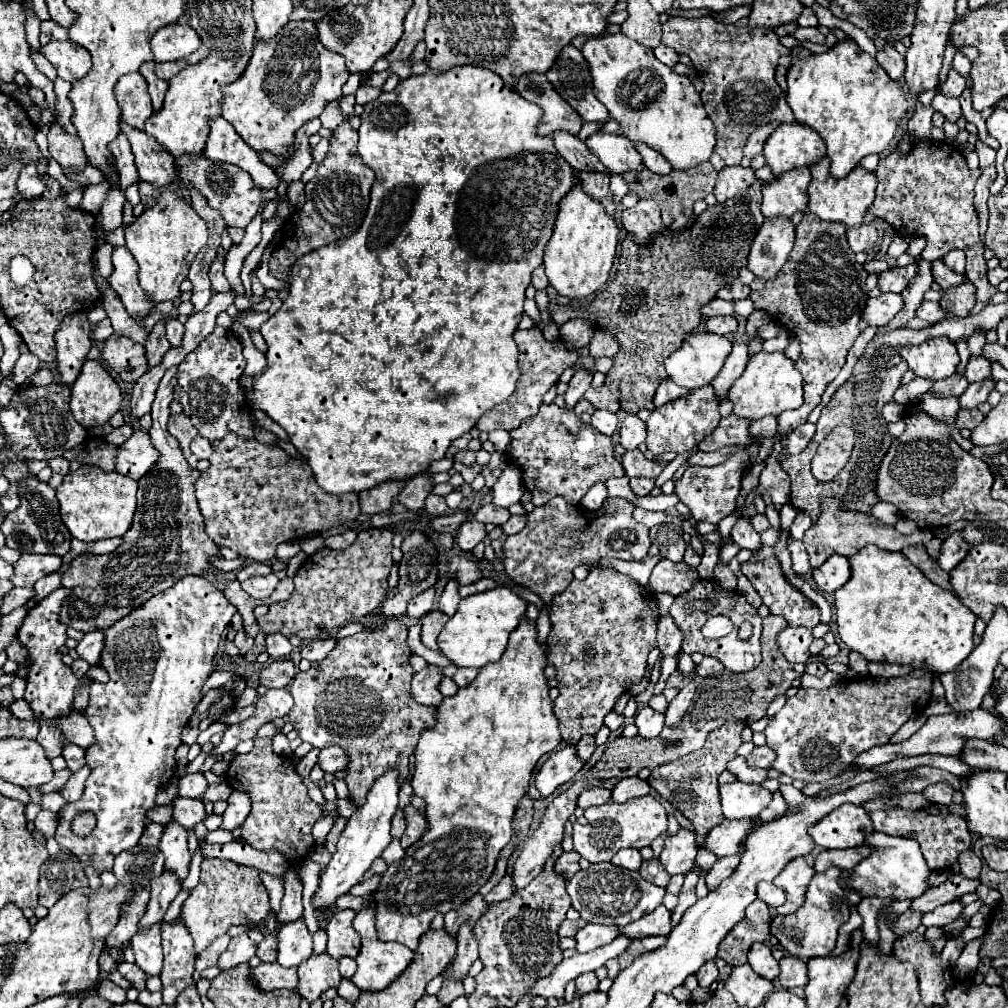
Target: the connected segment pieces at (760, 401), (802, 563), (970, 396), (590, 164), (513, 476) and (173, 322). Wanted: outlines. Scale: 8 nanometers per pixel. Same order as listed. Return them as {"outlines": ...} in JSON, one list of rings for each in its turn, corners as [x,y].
{"outlines":[[[[759,352],[749,358],[745,372],[731,386],[729,400],[733,404],[733,414],[745,420],[759,420],[765,416],[779,416],[785,410],[795,410],[803,402],[803,378],[795,370],[793,360],[783,352]]],[[[789,538],[789,540],[787,540],[787,550],[791,552],[791,560],[793,560],[793,572],[795,572],[795,574],[805,576],[807,572],[811,572],[811,566],[809,566],[809,556],[807,556],[807,552],[805,552],[803,542]]],[[[979,382],[979,386],[969,384],[969,388],[965,390],[965,394],[959,398],[961,408],[967,408],[967,410],[977,408],[981,402],[987,400],[987,396],[989,396],[991,390],[993,390],[993,386],[987,386],[987,382]]],[[[555,132],[553,134],[553,142],[559,150],[559,154],[577,170],[577,172],[605,172],[611,174],[601,162],[599,158],[595,158],[589,148],[585,146],[585,142],[581,142],[577,136],[567,134],[567,132]]],[[[509,464],[503,470],[501,478],[491,488],[491,492],[493,492],[493,504],[509,508],[511,504],[515,504],[515,502],[521,500],[521,496],[523,496],[523,492],[521,492],[521,472],[523,472],[523,468],[517,466],[517,464]]],[[[171,318],[167,320],[167,340],[171,342],[173,348],[179,348],[181,346],[181,338],[183,338],[183,324],[177,320],[177,318]]]]}

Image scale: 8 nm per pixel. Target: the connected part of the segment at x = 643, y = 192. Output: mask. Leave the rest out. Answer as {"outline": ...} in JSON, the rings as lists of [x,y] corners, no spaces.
{"outline":[[[703,162],[691,170],[673,170],[667,178],[659,178],[657,174],[651,174],[647,168],[639,174],[635,174],[635,172],[625,174],[623,178],[633,194],[637,194],[643,200],[655,200],[659,204],[665,226],[671,232],[675,232],[675,230],[685,228],[689,224],[689,220],[693,218],[693,204],[697,200],[705,200],[705,196],[713,192],[713,186],[717,182],[717,172],[711,166],[711,162]]]}

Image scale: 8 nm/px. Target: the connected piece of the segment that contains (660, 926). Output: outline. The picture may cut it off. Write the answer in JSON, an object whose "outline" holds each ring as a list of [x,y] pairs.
{"outline":[[[659,906],[651,914],[639,918],[639,922],[631,922],[631,926],[623,926],[623,934],[631,934],[633,938],[647,938],[647,936],[669,936],[671,932],[671,912],[665,906]]]}

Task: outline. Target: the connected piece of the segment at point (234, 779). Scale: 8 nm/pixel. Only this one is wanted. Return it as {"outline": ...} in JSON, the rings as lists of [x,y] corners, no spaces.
{"outline":[[[255,738],[255,746],[249,754],[237,754],[227,770],[227,784],[251,794],[253,808],[241,826],[241,836],[247,844],[259,850],[281,850],[289,862],[305,858],[313,846],[311,828],[323,816],[337,816],[337,810],[327,804],[317,804],[309,798],[307,786],[301,782],[293,762],[285,756],[277,756],[271,748],[271,738]]]}

